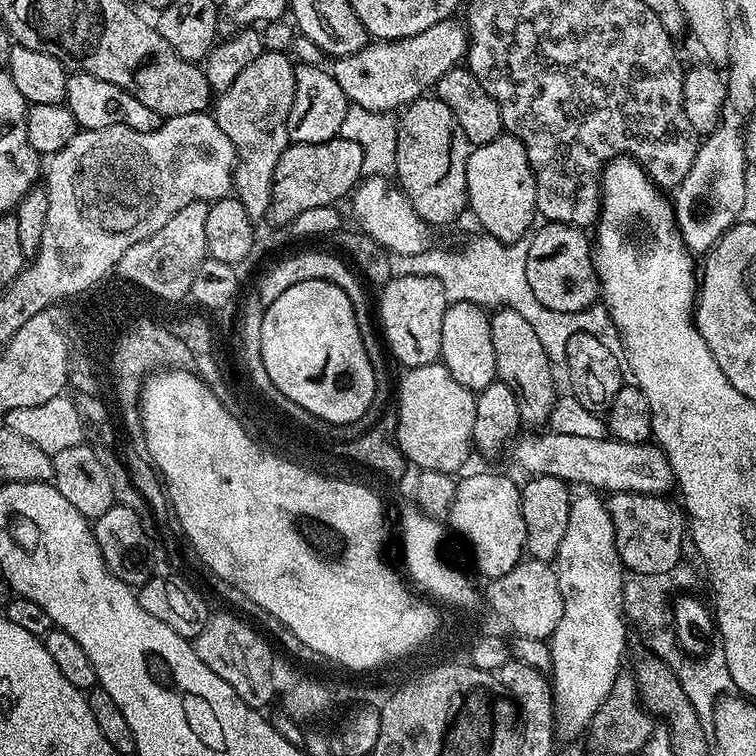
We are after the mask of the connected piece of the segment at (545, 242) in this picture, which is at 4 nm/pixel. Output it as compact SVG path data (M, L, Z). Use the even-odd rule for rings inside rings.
M551 222L541 223L541 228L537 227L535 231L531 233L530 239L527 241L528 253L524 261L526 262L526 282L530 282L530 290L534 290L534 298L538 298L541 309L547 310L549 313L558 312L579 312L581 314L587 313L589 311L588 307L592 303L597 303L598 297L600 296L600 283L596 277L596 271L592 265L592 247L590 245L590 240L588 240L583 231L579 228L571 228L568 224L553 224Z

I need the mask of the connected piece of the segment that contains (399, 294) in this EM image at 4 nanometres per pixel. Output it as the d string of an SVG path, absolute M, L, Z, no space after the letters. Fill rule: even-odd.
M396 274L379 289L378 294L378 324L384 327L382 336L391 359L404 364L405 369L437 363L442 346L442 318L450 303L438 277Z

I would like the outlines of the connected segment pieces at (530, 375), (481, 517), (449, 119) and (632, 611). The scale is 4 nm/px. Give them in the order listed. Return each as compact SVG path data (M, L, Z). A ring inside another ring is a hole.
M497 307L490 316L490 338L494 338L494 362L499 383L514 390L521 425L547 425L558 395L556 380L552 377L554 364L548 359L538 334L534 334L529 317L518 314L513 308Z
M476 472L473 476L468 476L465 480L461 479L456 485L456 494L454 496L454 502L450 506L446 520L447 523L452 523L452 528L465 540L466 543L472 547L472 556L476 559L476 568L478 571L484 575L484 578L488 580L493 580L498 578L502 574L507 574L508 571L514 570L514 566L519 564L522 557L526 552L526 518L522 518L522 506L520 505L520 489L521 485L519 483L515 484L508 476L499 476L496 472Z
M425 94L412 101L399 113L398 146L396 147L396 174L398 187L406 194L406 198L414 206L414 210L430 226L448 224L459 218L468 208L468 187L466 186L466 162L470 145L466 134L462 134L462 126L458 126L458 118L454 118L454 110L446 106L446 102L436 99L435 95Z
M631 573L624 580L623 598L625 615L642 630L644 642L649 647L649 653L664 661L679 680L682 690L685 691L695 713L705 724L712 719L713 706L721 696L733 689L733 679L730 677L730 668L726 661L726 652L723 645L714 644L701 657L686 655L676 642L675 632L666 627L668 622L668 606L662 595L659 594L657 577L652 575L638 575Z

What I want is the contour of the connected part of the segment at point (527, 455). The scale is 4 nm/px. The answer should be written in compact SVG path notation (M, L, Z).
M551 430L541 432L544 432L541 436L522 437L512 452L517 466L525 468L532 476L557 476L569 485L584 484L580 486L608 494L637 492L643 496L664 496L673 491L672 467L655 443L627 444L611 438L574 438Z

